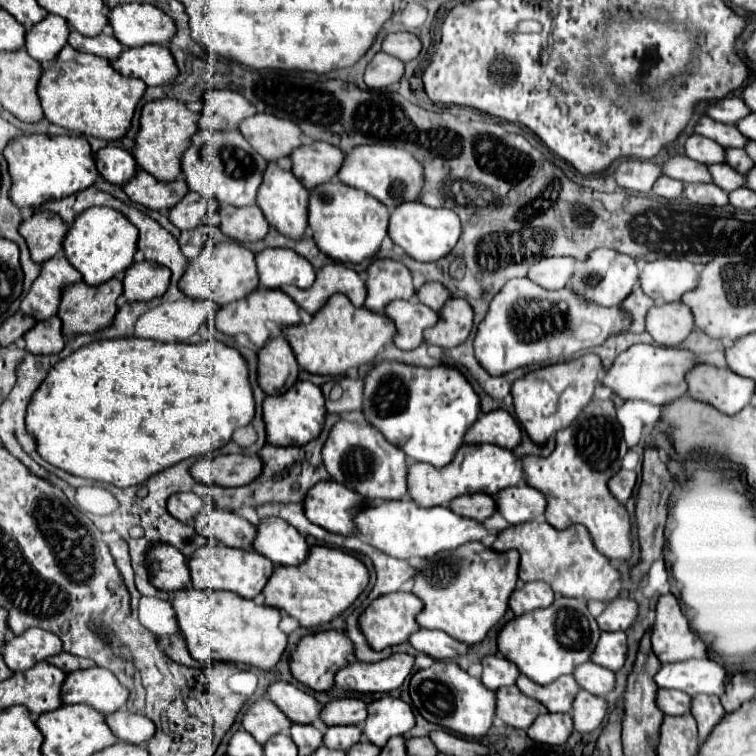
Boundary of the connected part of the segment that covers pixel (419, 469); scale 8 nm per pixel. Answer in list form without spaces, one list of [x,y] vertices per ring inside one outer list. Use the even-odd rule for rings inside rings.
[[[463,443],[457,449],[457,457],[445,469],[437,469],[429,463],[411,463],[409,465],[409,497],[421,507],[447,505],[451,499],[465,493],[487,493],[497,495],[497,491],[505,487],[513,487],[521,483],[523,469],[519,467],[519,459],[509,449],[497,449],[497,445],[469,445]]]

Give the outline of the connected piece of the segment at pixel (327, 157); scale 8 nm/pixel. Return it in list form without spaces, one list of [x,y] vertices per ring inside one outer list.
[[[313,141],[309,145],[301,145],[293,151],[293,155],[289,155],[293,167],[293,175],[307,187],[313,189],[321,183],[331,181],[341,163],[343,163],[345,153],[341,149],[337,149],[331,143],[325,141]]]

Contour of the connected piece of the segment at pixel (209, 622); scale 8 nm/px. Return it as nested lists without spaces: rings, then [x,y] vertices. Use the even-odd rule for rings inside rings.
[[[185,587],[175,591],[173,609],[181,635],[187,643],[187,651],[201,663],[227,661],[245,663],[257,669],[271,669],[287,647],[287,635],[279,629],[279,609],[257,605],[251,599],[237,597],[237,593]]]

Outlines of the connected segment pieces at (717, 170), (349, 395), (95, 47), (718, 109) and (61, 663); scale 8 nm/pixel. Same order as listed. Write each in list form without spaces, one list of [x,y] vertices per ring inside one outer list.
[[[719,163],[719,165],[711,165],[709,167],[711,177],[715,181],[715,185],[719,185],[723,191],[731,193],[733,189],[745,187],[745,175],[737,173],[735,169],[731,169],[727,163]]]
[[[341,377],[337,379],[337,383],[341,385],[343,389],[343,395],[341,399],[337,401],[331,401],[329,399],[329,387],[323,385],[323,391],[325,391],[325,407],[329,413],[337,413],[337,415],[343,415],[343,413],[349,413],[349,411],[361,411],[361,401],[363,401],[363,381],[361,379],[347,379],[347,377]]]
[[[77,31],[69,33],[69,41],[67,41],[73,49],[81,51],[81,53],[93,53],[97,57],[103,57],[107,61],[113,61],[119,57],[119,53],[123,51],[123,45],[109,33],[103,31],[97,37],[85,37]]]
[[[725,97],[719,103],[707,107],[707,115],[713,117],[715,121],[721,123],[737,123],[741,121],[741,117],[747,117],[751,113],[751,109],[745,105],[745,101],[741,101],[741,97]]]
[[[59,653],[55,657],[49,657],[47,659],[51,665],[63,669],[65,673],[71,673],[71,671],[77,671],[77,669],[89,669],[89,667],[95,667],[95,661],[89,661],[89,659],[81,659],[81,657],[75,657],[75,655],[69,655],[69,653]]]

